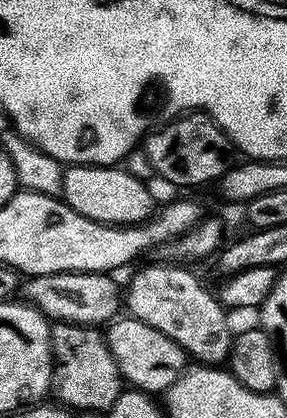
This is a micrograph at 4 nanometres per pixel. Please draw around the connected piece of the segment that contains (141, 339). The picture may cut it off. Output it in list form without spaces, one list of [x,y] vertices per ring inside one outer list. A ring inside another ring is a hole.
[[[120,316],[107,327],[106,337],[110,352],[120,366],[120,376],[129,387],[145,392],[166,392],[189,365],[190,359],[184,350],[169,336],[163,335],[142,320]],[[109,329],[109,330],[108,330]]]

